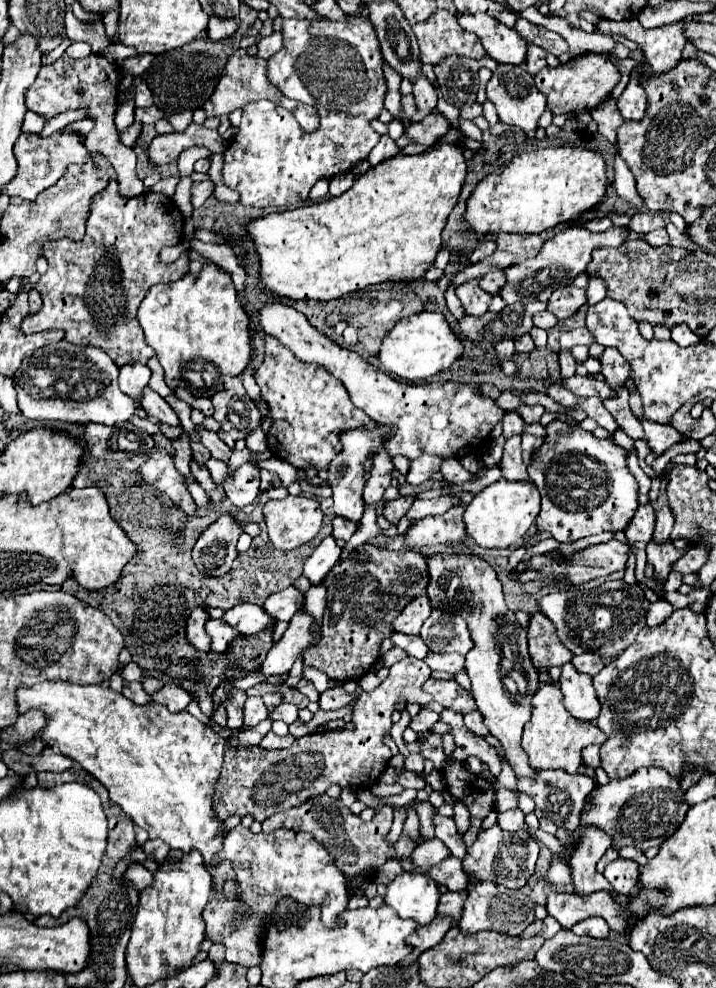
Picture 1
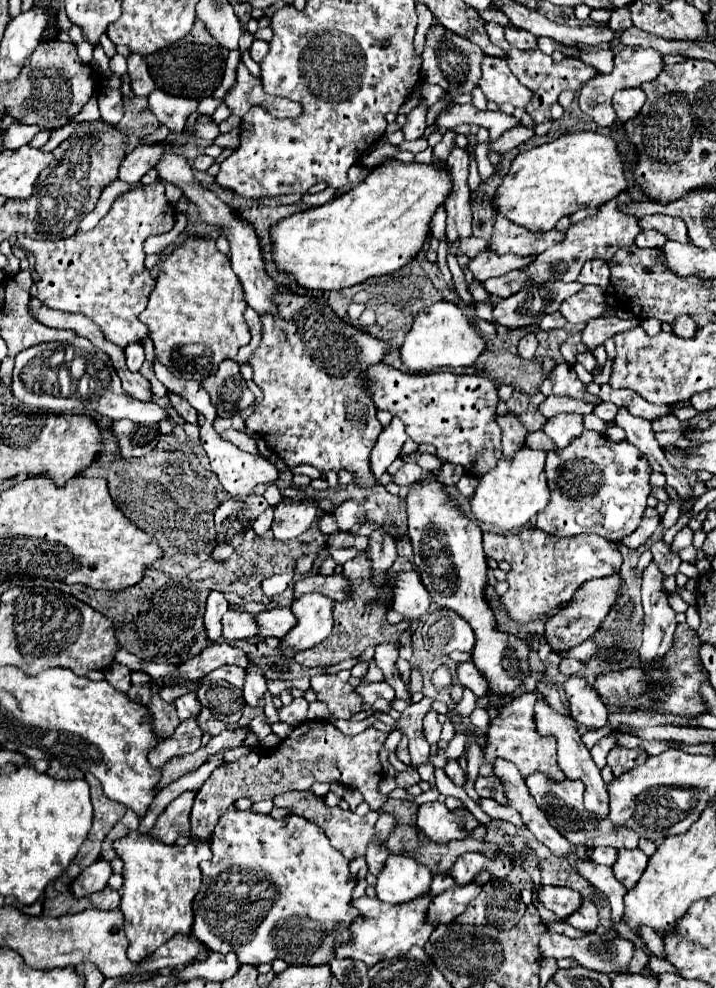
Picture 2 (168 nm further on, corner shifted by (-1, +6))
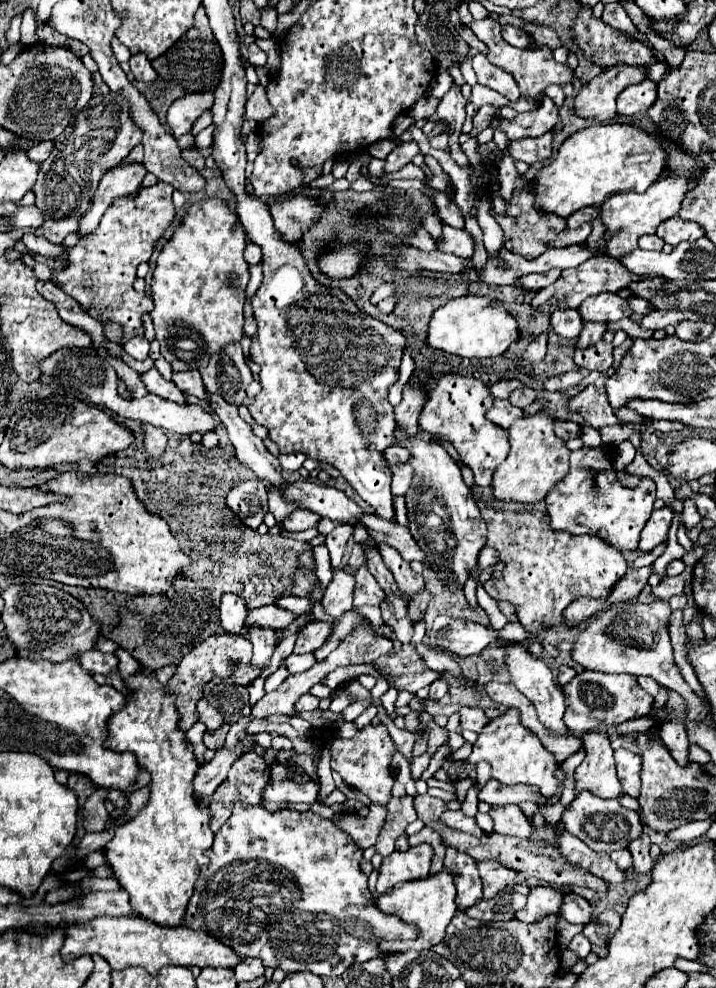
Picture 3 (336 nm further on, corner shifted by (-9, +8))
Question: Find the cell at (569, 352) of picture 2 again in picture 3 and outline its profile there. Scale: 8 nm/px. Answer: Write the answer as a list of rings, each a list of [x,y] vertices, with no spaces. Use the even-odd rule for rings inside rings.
[[[584,323],[584,331],[580,333],[580,337],[576,341],[576,349],[586,349],[586,347],[598,343],[602,339],[604,331],[606,331],[604,323]]]

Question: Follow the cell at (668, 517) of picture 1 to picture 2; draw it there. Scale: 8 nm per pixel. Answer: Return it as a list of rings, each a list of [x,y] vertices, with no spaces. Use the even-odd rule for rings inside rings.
[[[658,541],[656,545],[652,545],[652,555],[654,555],[654,563],[658,565],[658,569],[662,569],[664,575],[676,575],[678,573],[678,565],[680,559],[670,551],[670,547],[662,541]]]

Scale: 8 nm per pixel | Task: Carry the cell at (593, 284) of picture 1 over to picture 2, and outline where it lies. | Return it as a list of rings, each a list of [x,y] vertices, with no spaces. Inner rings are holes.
[[[586,261],[586,265],[582,267],[582,273],[578,275],[578,283],[586,285],[586,283],[594,283],[602,289],[610,287],[610,269],[604,261]]]

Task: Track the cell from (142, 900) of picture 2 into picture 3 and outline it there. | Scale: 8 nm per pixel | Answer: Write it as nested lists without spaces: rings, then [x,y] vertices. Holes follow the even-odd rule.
[[[152,673],[134,675],[126,679],[126,685],[132,695],[128,697],[128,705],[118,715],[110,717],[106,747],[116,751],[132,751],[138,757],[138,765],[152,773],[152,783],[150,783],[152,795],[148,805],[136,817],[132,817],[126,825],[116,829],[114,839],[104,847],[104,851],[106,851],[106,859],[114,867],[114,877],[120,879],[120,885],[130,895],[132,909],[140,917],[146,917],[148,921],[154,921],[158,925],[178,927],[184,923],[186,907],[192,897],[194,883],[200,875],[200,865],[208,861],[204,853],[206,849],[212,847],[214,833],[208,827],[210,821],[208,809],[202,811],[198,807],[198,801],[192,797],[194,793],[192,779],[198,771],[198,761],[194,757],[194,749],[186,739],[184,731],[178,729],[178,711],[174,707],[174,697],[166,695],[164,685],[160,685],[152,677]]]

